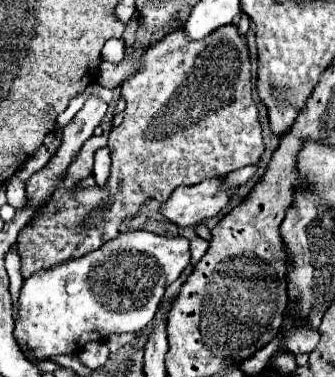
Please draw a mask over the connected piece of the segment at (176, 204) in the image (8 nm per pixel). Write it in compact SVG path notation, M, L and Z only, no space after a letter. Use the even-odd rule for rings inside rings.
M213 177L213 179L207 179L207 181L197 183L197 185L193 185L193 187L177 187L177 189L173 191L173 195L161 205L161 213L163 213L173 225L177 225L177 227L181 227L181 229L185 229L185 227L195 227L195 225L199 225L201 221L205 221L205 219L217 215L217 213L229 203L231 195L235 193L235 191L223 191L223 189L219 187L219 185L221 185L221 179L223 179L223 177Z

